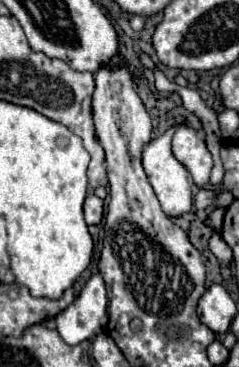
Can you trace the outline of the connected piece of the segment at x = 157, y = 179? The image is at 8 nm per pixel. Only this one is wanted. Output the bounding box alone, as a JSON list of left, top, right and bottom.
[143,127,193,217]

